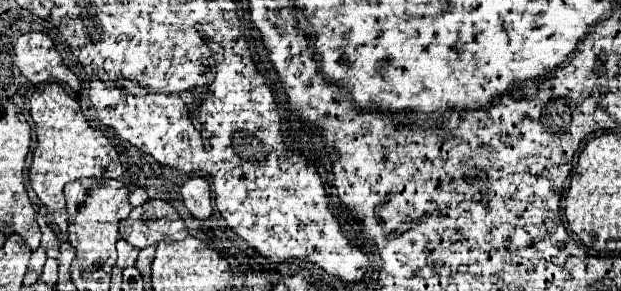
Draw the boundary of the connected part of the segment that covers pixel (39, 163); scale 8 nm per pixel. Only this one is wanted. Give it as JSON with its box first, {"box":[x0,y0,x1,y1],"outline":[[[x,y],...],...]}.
{"box":[29,83,123,213],"outline":[[[45,83],[31,95],[31,117],[35,121],[37,149],[33,153],[29,181],[49,213],[65,211],[64,188],[69,181],[79,177],[121,179],[123,167],[117,149],[105,137],[105,133],[87,123],[81,105],[63,89],[61,83]]]}

